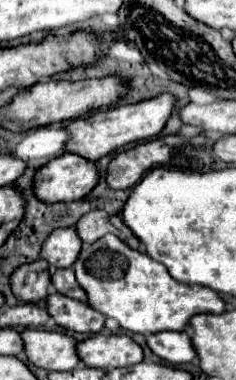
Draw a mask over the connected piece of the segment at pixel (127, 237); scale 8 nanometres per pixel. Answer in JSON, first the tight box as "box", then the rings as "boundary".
{"box":[75,209,135,243],"boundary":[[[99,209],[83,215],[77,221],[75,229],[77,229],[77,235],[81,237],[83,243],[93,243],[107,233],[117,235],[125,243],[135,243],[133,233],[125,227],[125,223],[119,215],[107,215],[107,211],[99,211]]]}

